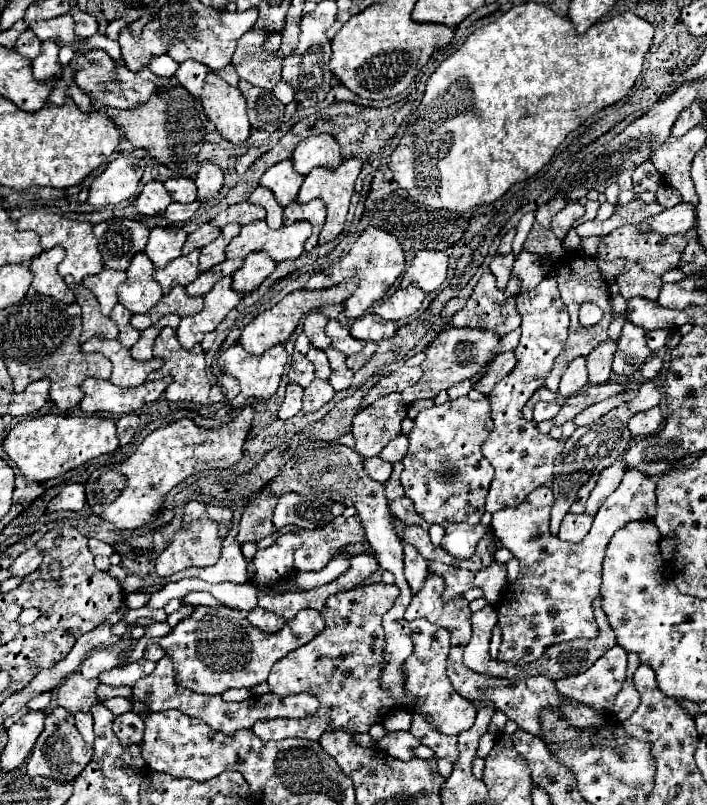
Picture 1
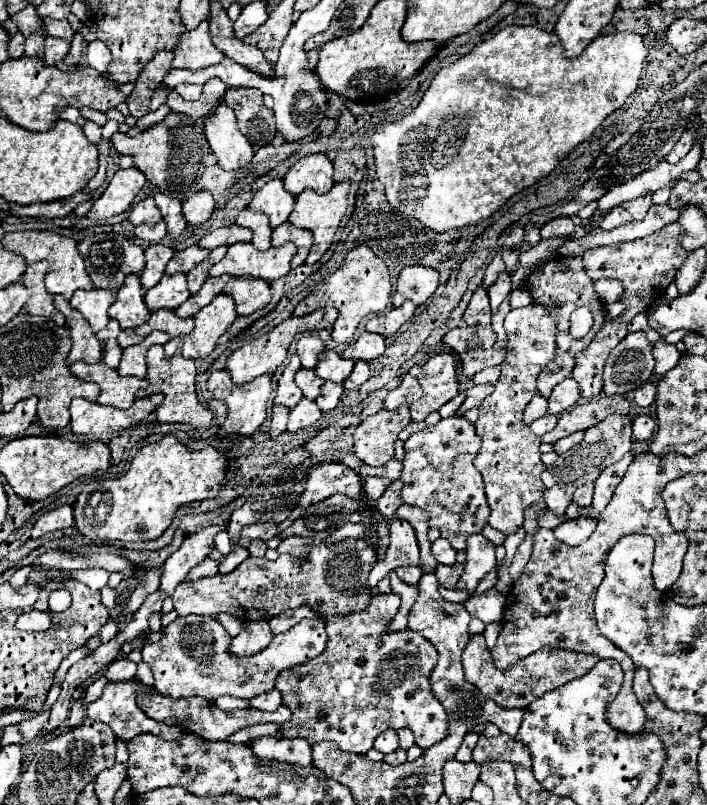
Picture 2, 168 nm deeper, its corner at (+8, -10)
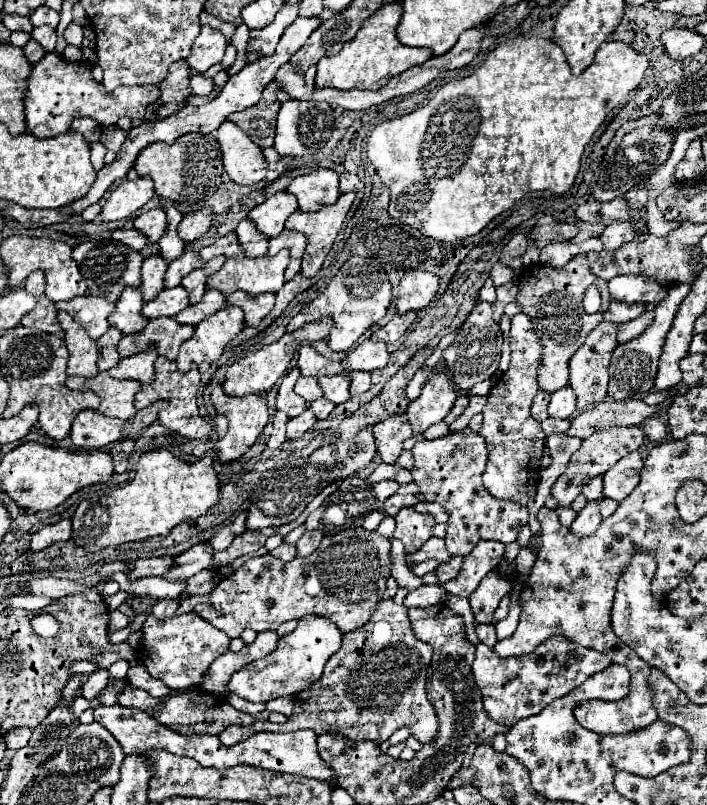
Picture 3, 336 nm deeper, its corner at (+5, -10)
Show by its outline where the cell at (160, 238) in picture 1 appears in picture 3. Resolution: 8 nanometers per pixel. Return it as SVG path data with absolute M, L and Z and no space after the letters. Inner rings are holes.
M152 254L144 260L140 292L146 302L156 298L156 294L164 290L164 272L166 272L166 260L160 254Z

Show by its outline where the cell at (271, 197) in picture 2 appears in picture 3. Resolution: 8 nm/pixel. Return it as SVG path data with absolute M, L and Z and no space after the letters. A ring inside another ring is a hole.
M276 192L274 196L270 196L266 202L254 206L250 212L248 212L248 218L252 222L256 222L256 228L272 238L272 236L278 236L282 230L284 230L284 222L286 218L298 208L298 202L292 194L288 192Z

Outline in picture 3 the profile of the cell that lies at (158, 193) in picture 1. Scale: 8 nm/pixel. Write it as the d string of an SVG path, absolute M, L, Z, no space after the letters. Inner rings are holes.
M152 208L142 212L136 220L134 220L134 228L140 230L142 234L148 236L148 246L156 244L158 238L164 234L166 230L166 214L162 208Z

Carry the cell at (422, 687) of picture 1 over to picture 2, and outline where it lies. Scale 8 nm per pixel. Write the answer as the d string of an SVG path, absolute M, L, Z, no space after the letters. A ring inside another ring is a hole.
M377 594L373 596L369 608L355 616L331 616L325 620L329 642L327 648L317 660L309 660L301 668L291 668L281 672L277 678L277 690L283 694L283 704L289 706L291 720L283 726L276 723L249 726L231 734L227 742L231 744L247 744L265 734L281 736L281 738L305 738L309 744L317 744L323 740L333 740L345 752L369 752L373 742L385 730L401 730L409 728L415 734L415 742L419 748L429 748L443 740L447 732L447 712L439 704L439 700L429 692L429 676L438 659L435 647L421 634L413 630L401 630L388 634L388 625L400 606L397 594Z

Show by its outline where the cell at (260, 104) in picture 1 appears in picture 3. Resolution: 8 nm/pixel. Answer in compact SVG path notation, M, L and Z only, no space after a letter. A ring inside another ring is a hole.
M270 82L264 88L258 104L228 116L228 120L238 124L260 148L268 148L274 144L276 116L278 116L278 108L280 108L280 102L276 100L278 90L280 90L280 86Z

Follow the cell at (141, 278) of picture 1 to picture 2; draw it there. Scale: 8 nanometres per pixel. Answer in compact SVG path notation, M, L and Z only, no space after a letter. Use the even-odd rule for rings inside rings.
M127 276L123 286L119 288L117 300L109 308L109 318L117 320L121 330L133 330L149 320L151 312L143 302L143 288L139 284L139 276Z

